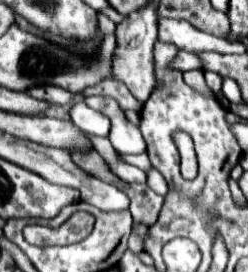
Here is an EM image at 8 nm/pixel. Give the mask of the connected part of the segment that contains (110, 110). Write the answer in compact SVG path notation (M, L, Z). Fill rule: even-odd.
M89 96L85 98L85 104L103 112L105 116L111 118L111 144L115 146L117 152L121 154L141 154L147 150L147 142L141 134L141 130L137 126L133 126L123 110L119 108L119 104L111 98L103 98L103 96Z

